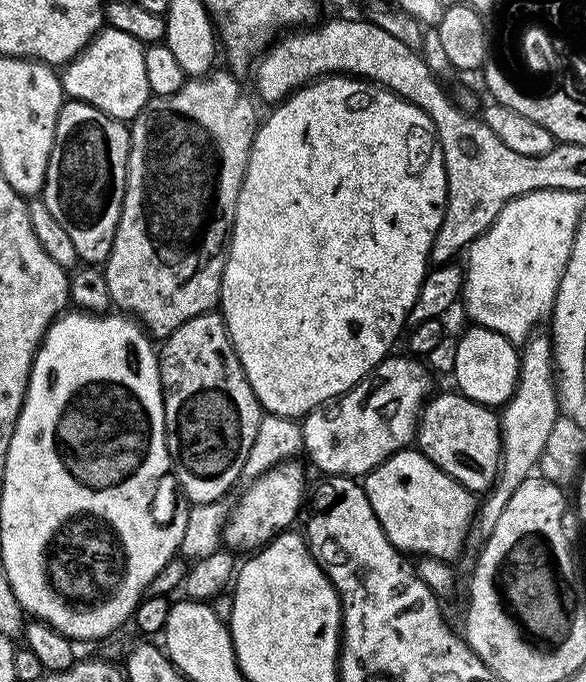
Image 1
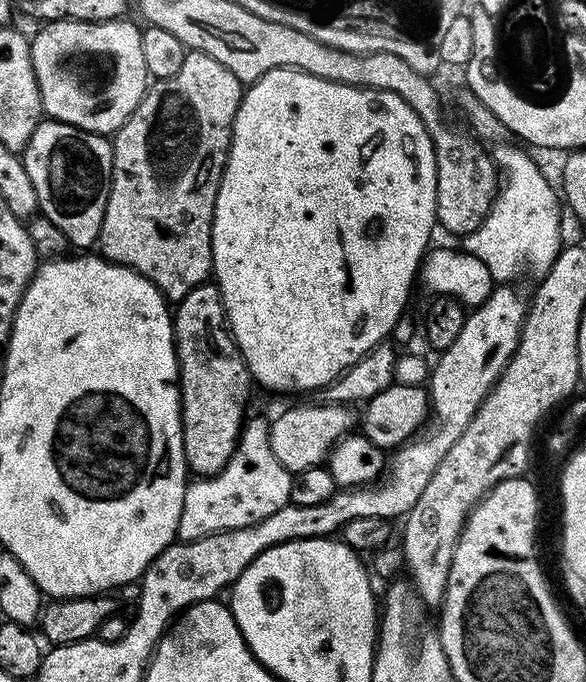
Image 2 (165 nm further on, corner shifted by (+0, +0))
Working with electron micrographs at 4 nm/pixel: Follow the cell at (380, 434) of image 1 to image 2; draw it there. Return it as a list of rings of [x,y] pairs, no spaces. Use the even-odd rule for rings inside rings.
[[[319,403],[300,404],[297,408],[288,408],[277,420],[273,419],[270,423],[270,448],[278,462],[291,474],[299,474],[319,465],[340,441],[340,437],[353,431],[353,409],[349,405]]]

